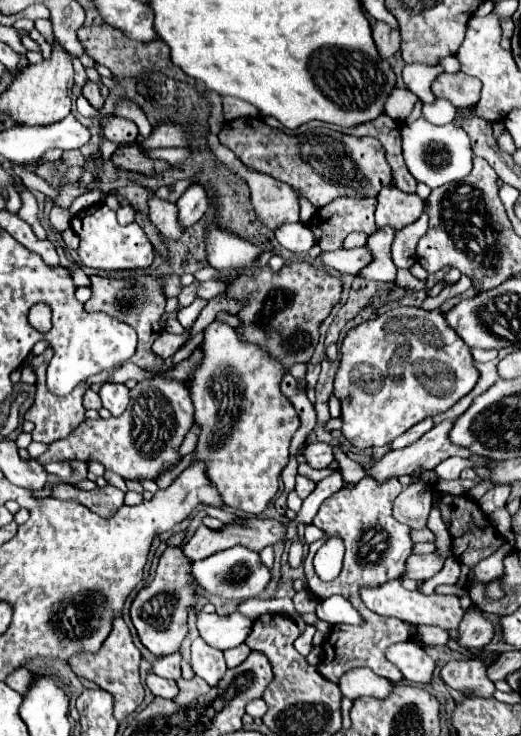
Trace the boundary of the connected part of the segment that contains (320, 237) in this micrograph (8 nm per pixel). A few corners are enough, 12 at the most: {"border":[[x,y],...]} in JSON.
{"border":[[336,198],[308,226],[324,250],[376,232],[374,198]]}

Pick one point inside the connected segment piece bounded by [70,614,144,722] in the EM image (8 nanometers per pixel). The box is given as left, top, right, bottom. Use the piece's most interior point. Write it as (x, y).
(115, 667)

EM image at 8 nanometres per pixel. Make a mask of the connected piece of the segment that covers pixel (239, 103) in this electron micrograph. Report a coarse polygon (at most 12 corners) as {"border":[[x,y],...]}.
{"border":[[226,96],[224,118],[258,116],[250,102]]}

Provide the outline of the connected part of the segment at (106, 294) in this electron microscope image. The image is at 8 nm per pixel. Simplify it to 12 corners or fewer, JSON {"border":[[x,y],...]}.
{"border":[[92,276],[88,312],[138,332],[136,366],[162,364],[150,350],[162,332],[160,276]]}

